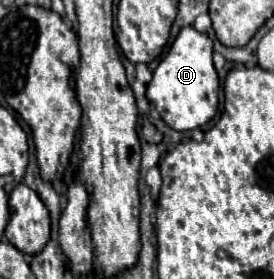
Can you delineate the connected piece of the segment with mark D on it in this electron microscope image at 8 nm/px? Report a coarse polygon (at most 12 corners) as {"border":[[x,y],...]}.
{"border":[[184,26],[146,86],[170,128],[216,116],[212,40]]}

